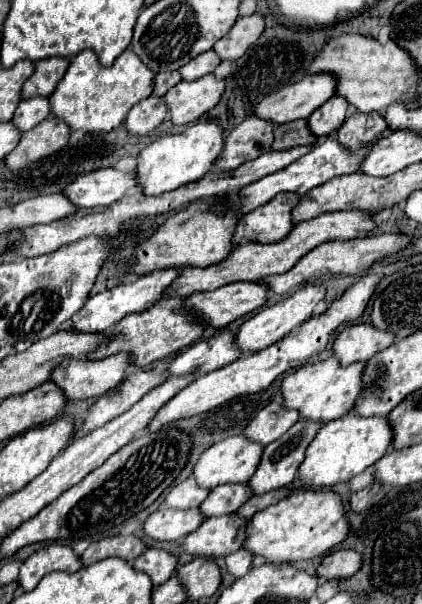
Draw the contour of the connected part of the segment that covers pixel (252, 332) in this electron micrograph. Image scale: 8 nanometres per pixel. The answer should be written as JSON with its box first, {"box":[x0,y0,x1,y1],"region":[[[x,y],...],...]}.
{"box":[236,284,326,352],"region":[[[304,284],[300,290],[296,290],[294,294],[290,294],[286,300],[276,302],[272,306],[262,308],[260,312],[256,312],[256,316],[252,316],[250,320],[246,320],[242,324],[242,328],[236,334],[236,344],[242,352],[256,352],[262,350],[278,340],[282,340],[286,334],[290,334],[292,330],[296,330],[298,326],[302,326],[314,312],[314,308],[324,300],[326,296],[326,288],[324,286],[314,286],[314,284]]]}

